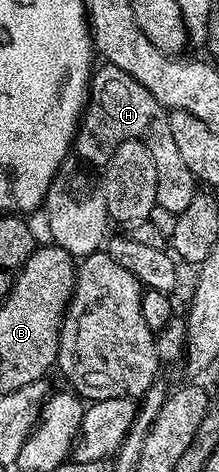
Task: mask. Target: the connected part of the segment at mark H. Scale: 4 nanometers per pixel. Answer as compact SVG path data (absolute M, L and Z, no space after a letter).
M107 62L101 65L93 71L88 86L88 103L76 129L75 155L80 155L88 164L104 166L118 146L127 140L137 140L150 150L157 166L156 207L179 214L190 206L190 198L198 191L198 181L190 166L182 162L182 154L170 130L169 109L163 108L158 98L154 98L138 78L126 74L126 70L118 70L118 66Z

